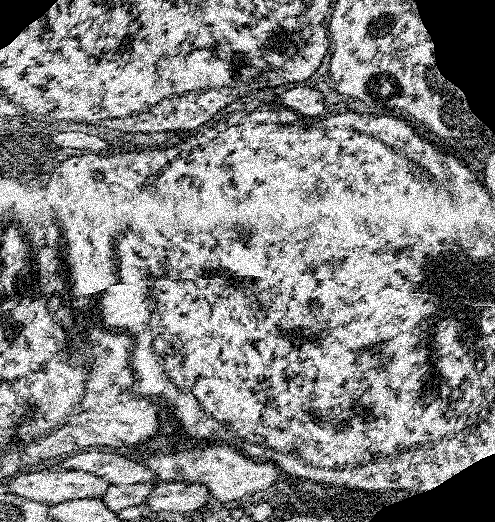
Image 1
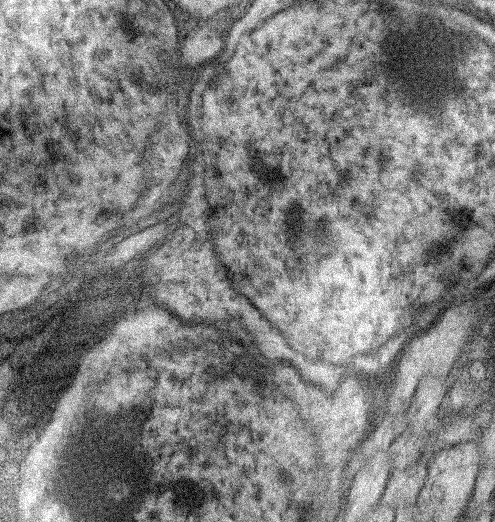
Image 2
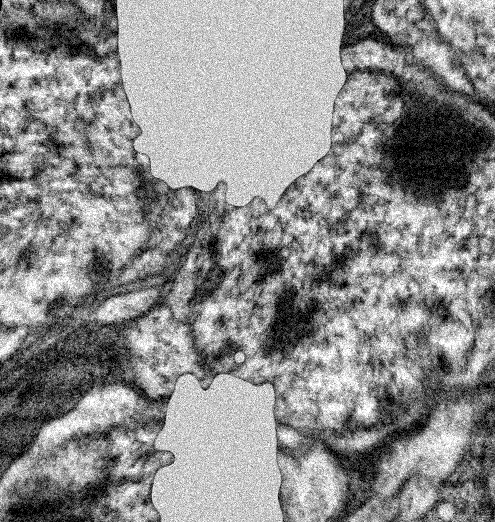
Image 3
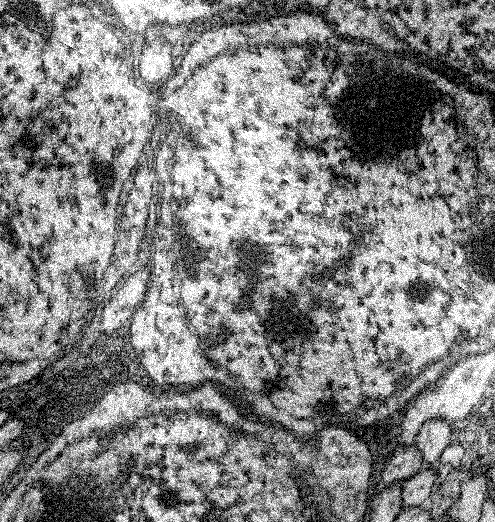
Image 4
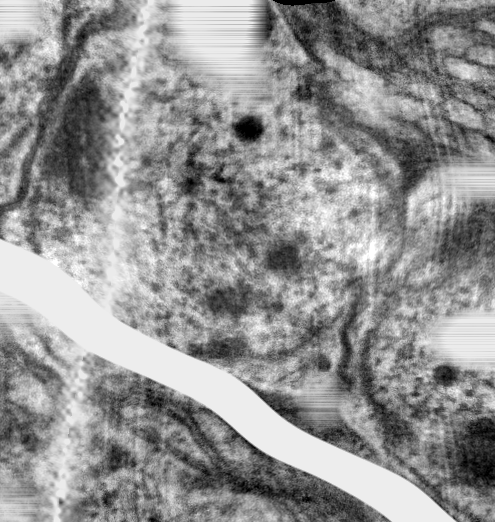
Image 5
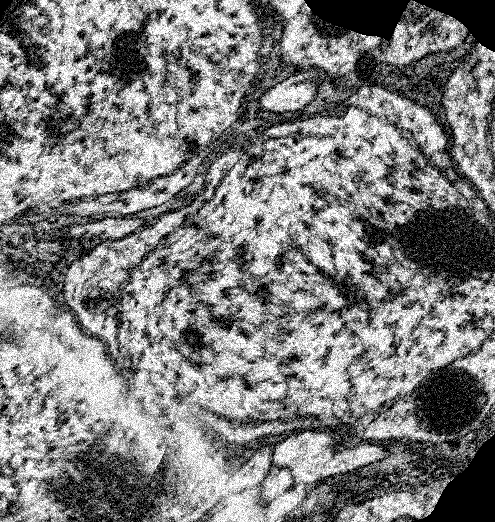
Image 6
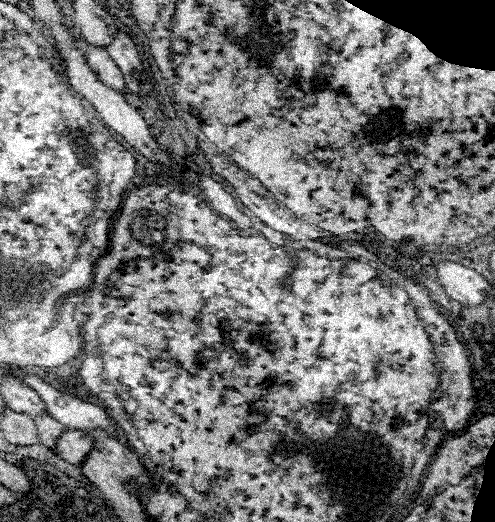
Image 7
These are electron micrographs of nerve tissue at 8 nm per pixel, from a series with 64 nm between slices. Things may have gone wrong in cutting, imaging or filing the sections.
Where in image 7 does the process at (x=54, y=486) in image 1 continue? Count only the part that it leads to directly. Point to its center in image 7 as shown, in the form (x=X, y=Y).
(x=21, y=400)

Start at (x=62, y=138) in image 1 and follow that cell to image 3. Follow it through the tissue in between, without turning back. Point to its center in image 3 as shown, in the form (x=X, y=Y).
(x=128, y=306)

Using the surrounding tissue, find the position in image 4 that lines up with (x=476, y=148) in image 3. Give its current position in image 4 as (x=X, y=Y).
(x=420, y=102)

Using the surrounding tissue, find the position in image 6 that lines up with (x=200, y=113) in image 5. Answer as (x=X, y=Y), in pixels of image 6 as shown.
(x=403, y=324)

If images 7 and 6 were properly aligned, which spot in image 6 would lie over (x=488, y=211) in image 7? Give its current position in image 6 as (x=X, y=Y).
(x=245, y=35)

